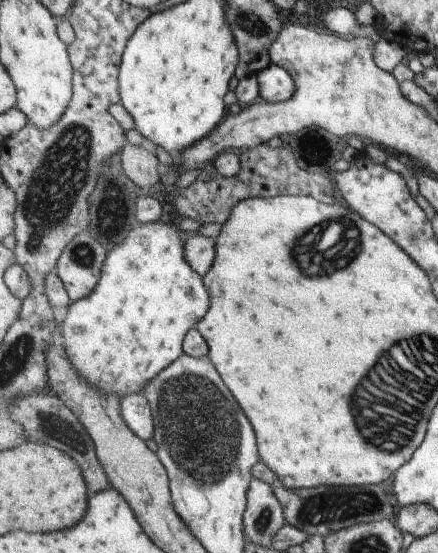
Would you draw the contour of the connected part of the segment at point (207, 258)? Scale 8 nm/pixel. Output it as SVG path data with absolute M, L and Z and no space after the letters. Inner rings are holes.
M203 234L192 235L185 241L187 261L191 267L206 276L215 265L217 257L217 239Z

